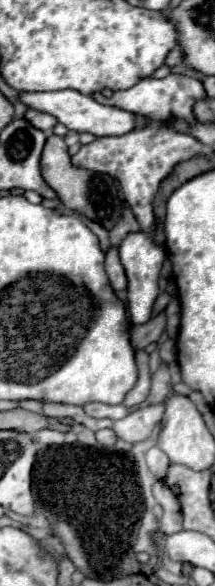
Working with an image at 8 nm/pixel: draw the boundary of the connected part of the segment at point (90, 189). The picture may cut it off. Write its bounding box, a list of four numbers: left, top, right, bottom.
[41,134,123,228]

